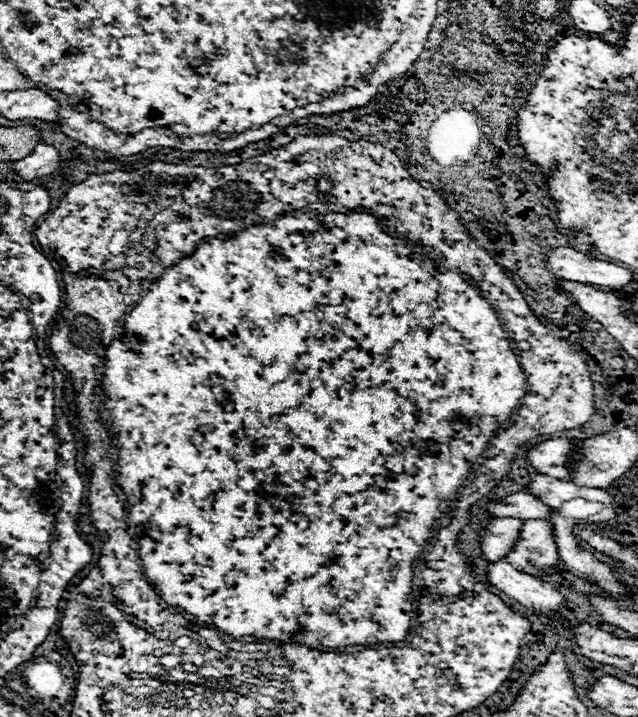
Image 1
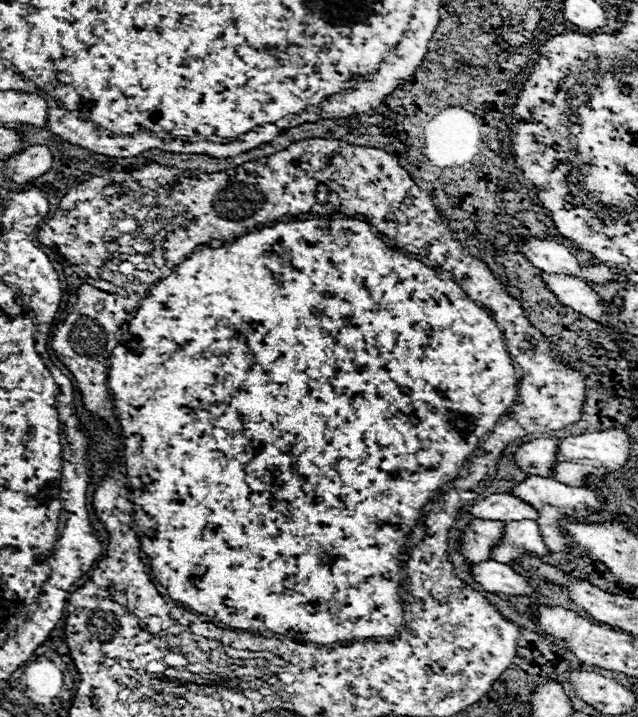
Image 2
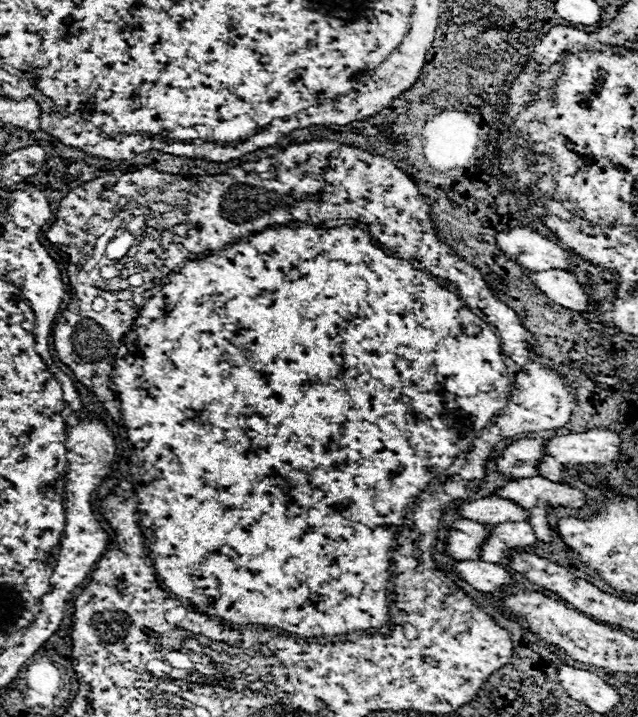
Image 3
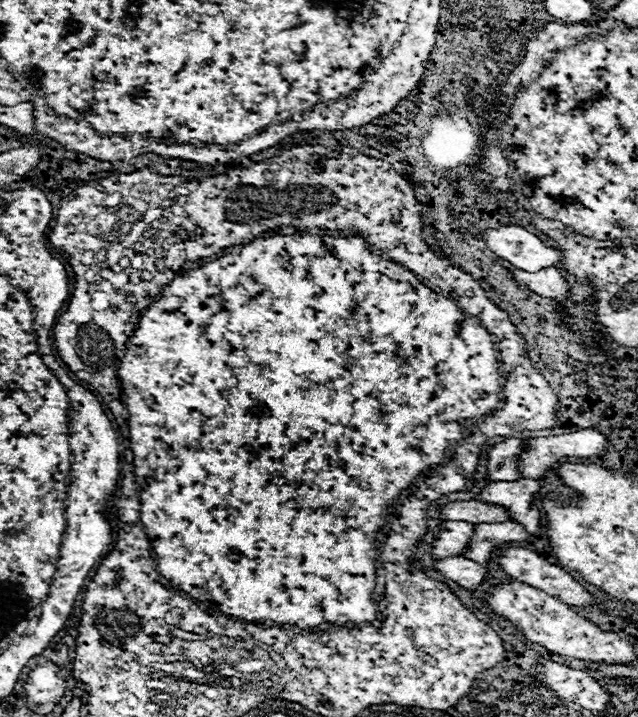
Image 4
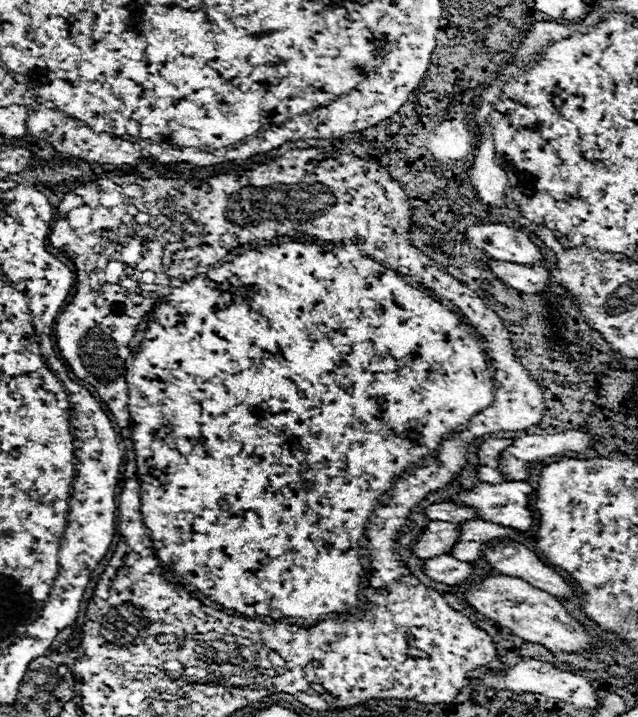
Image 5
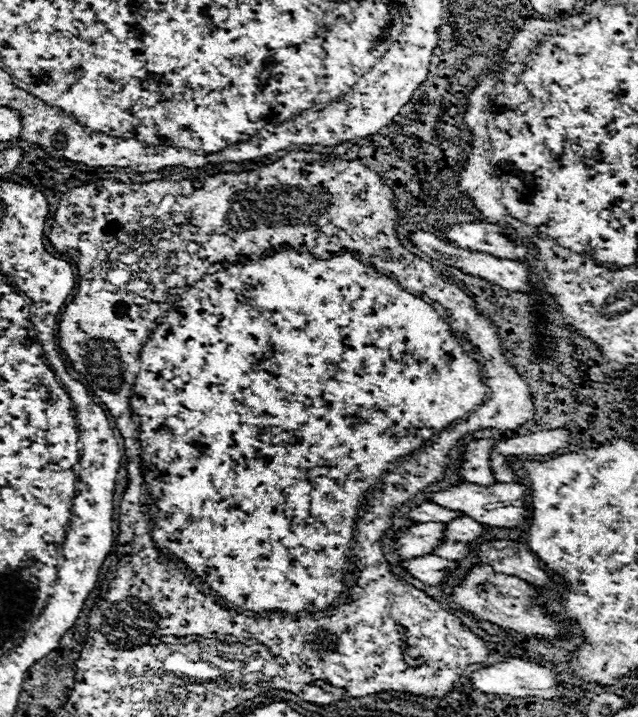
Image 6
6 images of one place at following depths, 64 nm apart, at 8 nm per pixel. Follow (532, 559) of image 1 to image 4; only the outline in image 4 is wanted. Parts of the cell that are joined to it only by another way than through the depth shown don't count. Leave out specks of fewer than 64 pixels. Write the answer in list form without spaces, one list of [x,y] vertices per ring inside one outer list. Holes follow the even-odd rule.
[[[480,522],[480,524],[474,524],[474,534],[470,538],[470,546],[462,556],[468,560],[486,564],[498,546],[502,546],[506,542],[522,542],[522,540],[530,540],[530,534],[526,530],[522,530],[520,524]]]

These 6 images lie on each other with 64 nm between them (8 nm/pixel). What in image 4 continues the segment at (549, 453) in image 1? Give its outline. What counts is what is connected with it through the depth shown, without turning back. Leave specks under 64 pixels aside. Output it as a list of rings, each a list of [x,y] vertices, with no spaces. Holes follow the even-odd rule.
[[[508,438],[488,446],[486,478],[492,482],[504,482],[504,480],[512,482],[520,478],[516,472],[516,458],[520,454],[520,448],[522,448],[520,438]]]

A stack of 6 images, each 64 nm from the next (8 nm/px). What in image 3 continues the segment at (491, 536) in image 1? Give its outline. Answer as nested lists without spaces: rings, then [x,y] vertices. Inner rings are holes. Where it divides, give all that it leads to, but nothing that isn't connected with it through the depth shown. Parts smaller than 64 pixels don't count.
[[[456,520],[450,526],[448,540],[446,540],[446,556],[456,560],[476,560],[478,558],[478,544],[486,538],[486,524],[472,522],[472,520]]]

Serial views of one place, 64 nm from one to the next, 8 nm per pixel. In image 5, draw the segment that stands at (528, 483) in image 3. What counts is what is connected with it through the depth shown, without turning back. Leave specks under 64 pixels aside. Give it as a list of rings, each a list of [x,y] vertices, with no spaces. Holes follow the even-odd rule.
[[[500,482],[500,484],[480,484],[470,490],[458,492],[448,502],[474,508],[480,520],[484,522],[494,522],[494,524],[502,524],[502,526],[510,526],[526,532],[532,528],[532,522],[534,522],[532,510],[530,510],[530,498],[528,498],[530,494],[532,494],[532,484],[528,482]]]

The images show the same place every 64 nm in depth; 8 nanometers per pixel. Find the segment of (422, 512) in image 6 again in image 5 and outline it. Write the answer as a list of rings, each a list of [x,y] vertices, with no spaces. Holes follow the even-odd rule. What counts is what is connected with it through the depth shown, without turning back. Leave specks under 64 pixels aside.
[[[450,502],[442,504],[430,504],[424,508],[424,514],[428,520],[442,520],[442,522],[462,522],[462,520],[476,520],[476,514],[472,508],[462,508]]]

